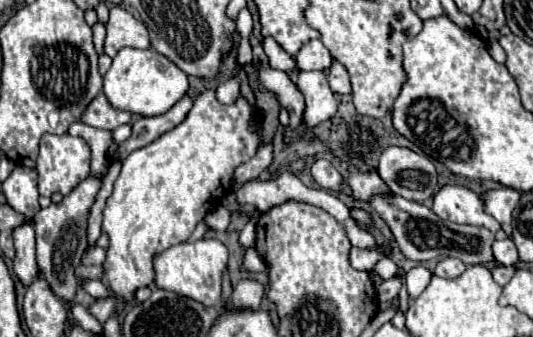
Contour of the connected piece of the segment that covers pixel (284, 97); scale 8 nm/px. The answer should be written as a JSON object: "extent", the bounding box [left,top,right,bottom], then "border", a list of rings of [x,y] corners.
{"extent":[259,67,305,129],"border":[[[271,67],[259,69],[259,81],[267,91],[271,91],[277,97],[281,107],[289,111],[289,127],[297,129],[301,125],[303,109],[305,109],[303,95],[299,93],[297,85],[289,79],[285,71],[277,71]]]}

